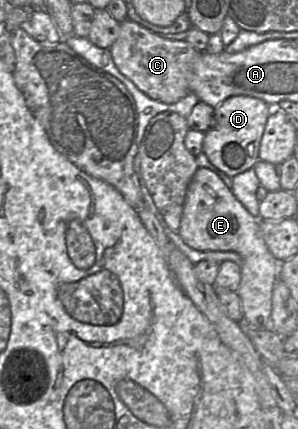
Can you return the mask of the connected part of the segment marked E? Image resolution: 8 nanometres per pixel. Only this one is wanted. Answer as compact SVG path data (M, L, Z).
M199 167L188 187L180 227L177 232L185 244L198 251L233 251L242 258L241 280L237 289L246 329L271 329L272 297L280 276L280 264L268 249L260 229L260 219L253 217L222 179L211 170Z

